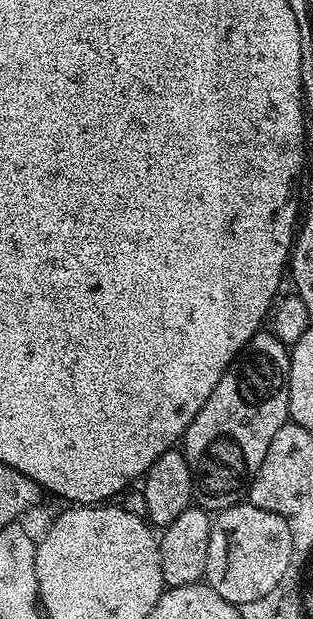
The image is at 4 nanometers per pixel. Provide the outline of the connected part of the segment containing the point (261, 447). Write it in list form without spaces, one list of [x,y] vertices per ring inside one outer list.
[[[258,331],[226,367],[215,391],[185,429],[183,452],[193,476],[193,496],[206,511],[220,511],[238,504],[275,431],[289,421],[290,350],[268,331]]]

